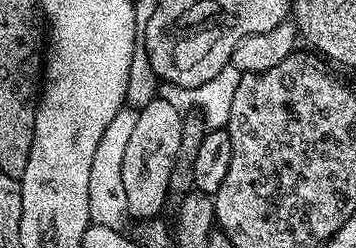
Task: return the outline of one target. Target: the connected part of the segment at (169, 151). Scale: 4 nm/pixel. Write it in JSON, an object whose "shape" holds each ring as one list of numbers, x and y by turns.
{"shape":[[152,99,145,108,137,111,135,130,123,151,123,189,127,189,129,214,137,221,158,217,167,207,171,169,175,169,181,140,182,112,167,100]]}

